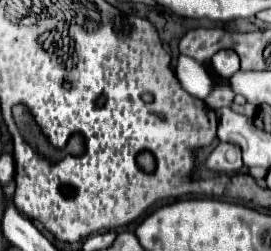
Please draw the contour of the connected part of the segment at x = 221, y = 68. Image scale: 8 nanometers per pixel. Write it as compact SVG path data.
M219 51L211 59L211 67L219 77L229 79L231 75L225 75L225 73L237 73L239 71L239 57L235 51Z

